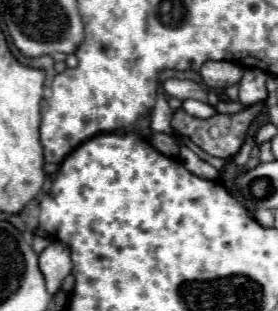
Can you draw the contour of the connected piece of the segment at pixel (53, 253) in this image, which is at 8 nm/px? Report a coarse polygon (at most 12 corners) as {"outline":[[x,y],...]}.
{"outline":[[54,240],[40,254],[48,292],[60,290],[72,270],[70,248]]}

